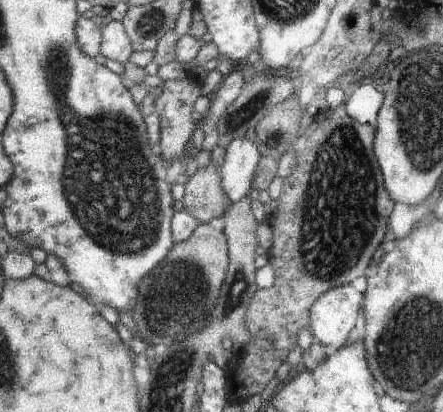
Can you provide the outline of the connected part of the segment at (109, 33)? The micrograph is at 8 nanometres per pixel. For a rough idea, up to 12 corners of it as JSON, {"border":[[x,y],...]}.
{"border":[[122,21],[101,25],[100,54],[122,65],[133,50]]}

